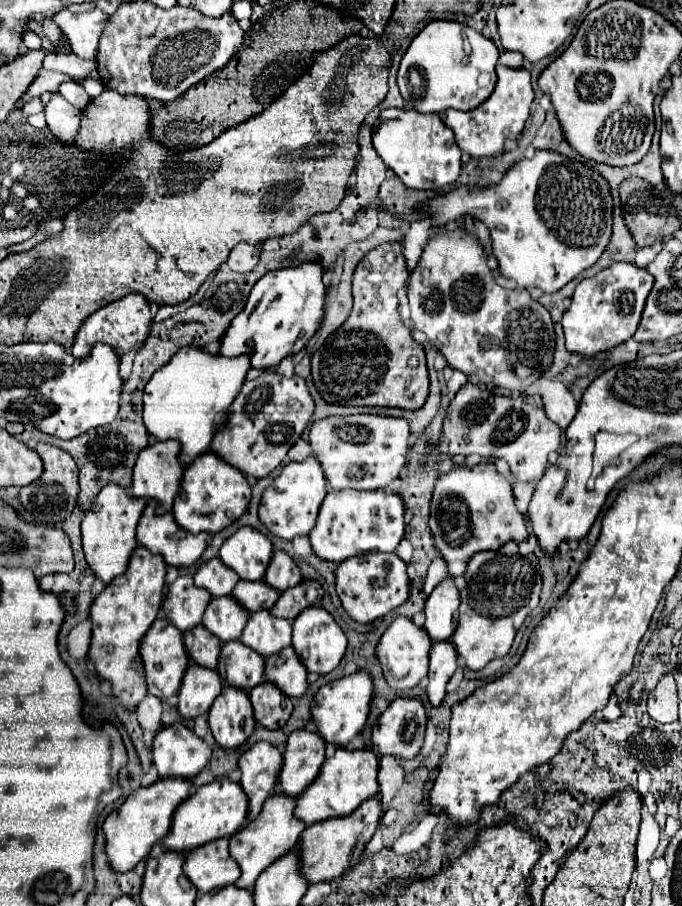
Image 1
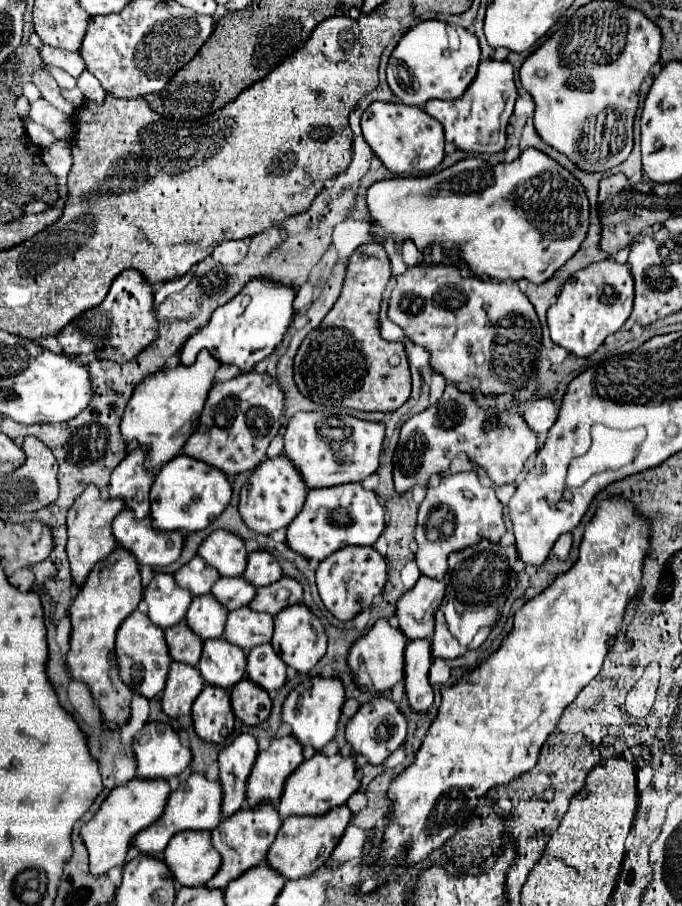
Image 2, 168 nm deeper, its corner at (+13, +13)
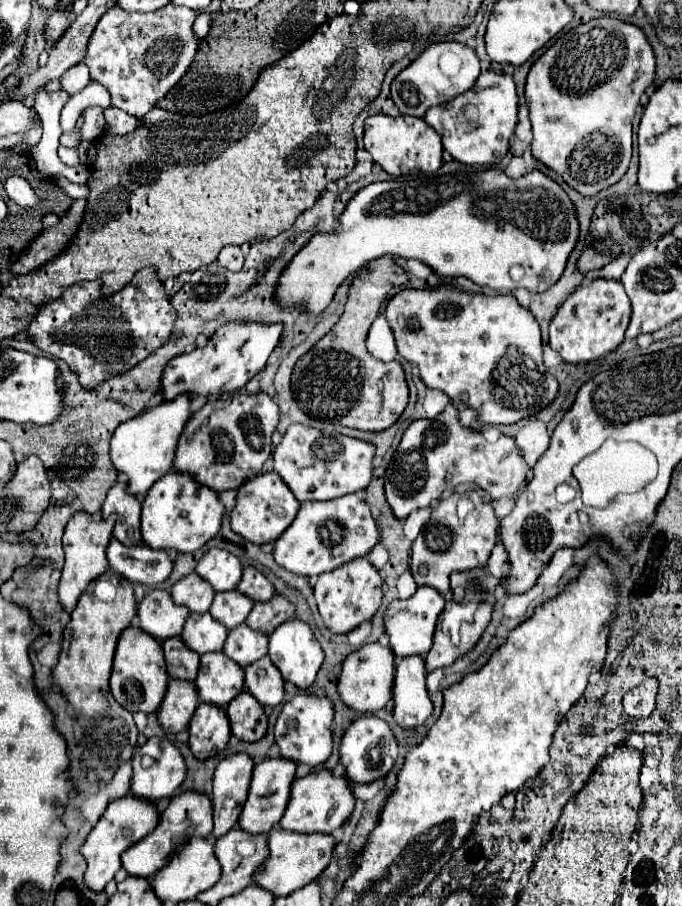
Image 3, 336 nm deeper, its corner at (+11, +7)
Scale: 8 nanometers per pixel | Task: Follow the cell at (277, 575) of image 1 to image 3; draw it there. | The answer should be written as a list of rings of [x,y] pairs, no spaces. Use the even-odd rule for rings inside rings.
[[[254,566],[244,568],[244,576],[236,588],[242,594],[250,596],[254,602],[266,602],[274,596],[274,584],[264,574],[260,574]]]

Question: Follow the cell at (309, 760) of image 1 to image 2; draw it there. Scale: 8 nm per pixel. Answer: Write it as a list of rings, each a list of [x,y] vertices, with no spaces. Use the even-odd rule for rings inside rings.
[[[290,736],[272,738],[266,750],[258,752],[256,764],[246,782],[246,804],[254,808],[258,804],[276,804],[282,796],[286,778],[302,764],[302,746],[294,744]]]

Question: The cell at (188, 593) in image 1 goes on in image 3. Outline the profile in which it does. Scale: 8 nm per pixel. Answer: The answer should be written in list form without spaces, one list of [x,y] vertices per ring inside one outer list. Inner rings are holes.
[[[160,588],[148,592],[138,606],[140,628],[156,636],[158,640],[180,636],[188,614],[190,612],[184,610],[184,606],[176,606],[172,602],[170,592],[160,590]]]

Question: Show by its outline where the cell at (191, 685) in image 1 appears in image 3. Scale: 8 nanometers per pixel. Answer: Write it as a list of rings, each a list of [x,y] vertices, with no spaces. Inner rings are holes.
[[[170,678],[166,696],[158,708],[160,726],[170,734],[178,734],[188,726],[198,704],[200,696],[196,694],[196,686],[192,686],[192,682]]]

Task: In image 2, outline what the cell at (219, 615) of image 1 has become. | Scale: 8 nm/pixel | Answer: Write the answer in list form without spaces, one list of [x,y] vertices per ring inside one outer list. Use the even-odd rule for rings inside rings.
[[[196,596],[188,608],[186,624],[202,640],[222,638],[228,612],[214,600],[214,596]]]

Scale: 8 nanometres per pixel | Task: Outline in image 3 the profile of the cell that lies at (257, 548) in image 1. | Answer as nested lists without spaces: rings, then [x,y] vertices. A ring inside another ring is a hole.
[[[210,548],[198,562],[196,572],[212,584],[216,592],[234,590],[242,578],[242,562],[228,550]]]

